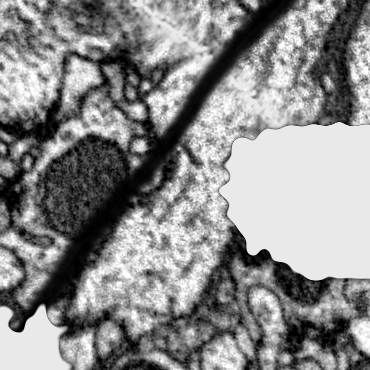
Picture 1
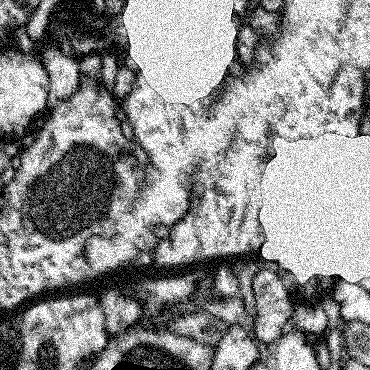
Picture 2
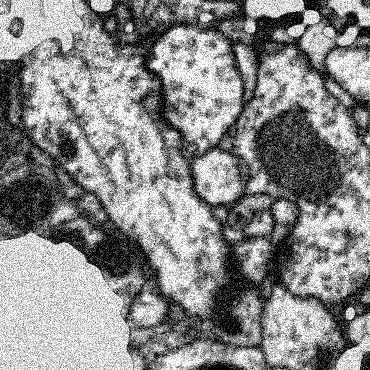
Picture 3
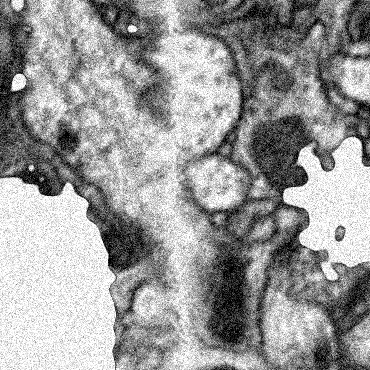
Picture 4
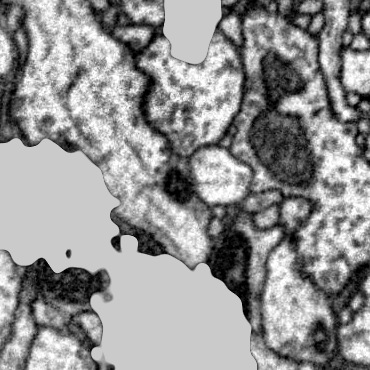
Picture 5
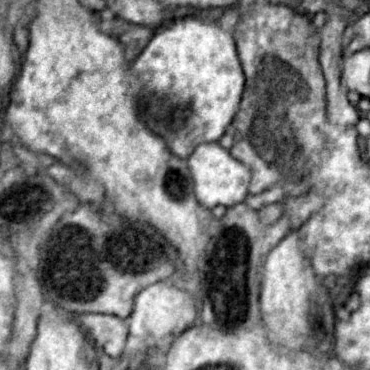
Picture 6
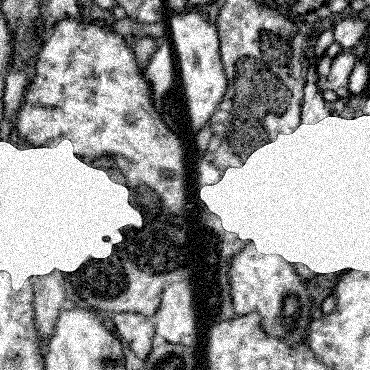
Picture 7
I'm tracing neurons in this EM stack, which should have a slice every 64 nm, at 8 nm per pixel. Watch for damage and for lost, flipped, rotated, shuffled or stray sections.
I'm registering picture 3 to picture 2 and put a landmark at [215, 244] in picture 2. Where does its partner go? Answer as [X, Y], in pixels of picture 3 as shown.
[166, 229]

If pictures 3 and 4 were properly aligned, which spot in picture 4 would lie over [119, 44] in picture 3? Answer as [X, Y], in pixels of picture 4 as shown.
[120, 37]

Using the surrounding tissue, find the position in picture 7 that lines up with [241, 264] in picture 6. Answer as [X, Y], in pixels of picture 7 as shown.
[212, 266]

